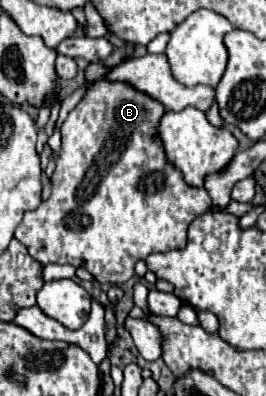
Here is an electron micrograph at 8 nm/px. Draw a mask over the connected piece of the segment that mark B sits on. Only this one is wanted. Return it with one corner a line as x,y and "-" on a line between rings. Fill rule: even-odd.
98,80
88,90
88,94
68,114
66,122
60,128
60,132
62,132
62,152
60,152
60,158
56,162
56,170
52,174
52,194
50,194
50,198
46,202
42,202
36,210
26,212
24,220
16,228
16,240
20,240
28,248
28,252
34,260
38,260
42,266
46,266
46,264
72,264
76,268
84,266
100,284
124,284
126,280
130,280
134,276
134,264
138,262
138,258
146,258
152,252
168,252
168,250
174,250
174,248
184,248
188,224
196,216
208,212
208,208
212,206
212,200
208,198
208,192
204,188
188,186
184,182
182,174
172,164
166,162
164,150
160,150
160,140
154,138
156,136
156,122
162,118
164,112
166,112
166,108
160,102
152,100
150,96
146,96
138,90
132,90
132,86
128,86
124,82

